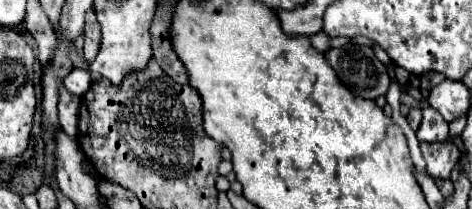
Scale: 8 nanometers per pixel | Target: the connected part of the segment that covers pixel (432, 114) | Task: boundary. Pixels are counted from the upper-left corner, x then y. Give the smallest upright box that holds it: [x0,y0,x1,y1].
[417,107,449,143]

